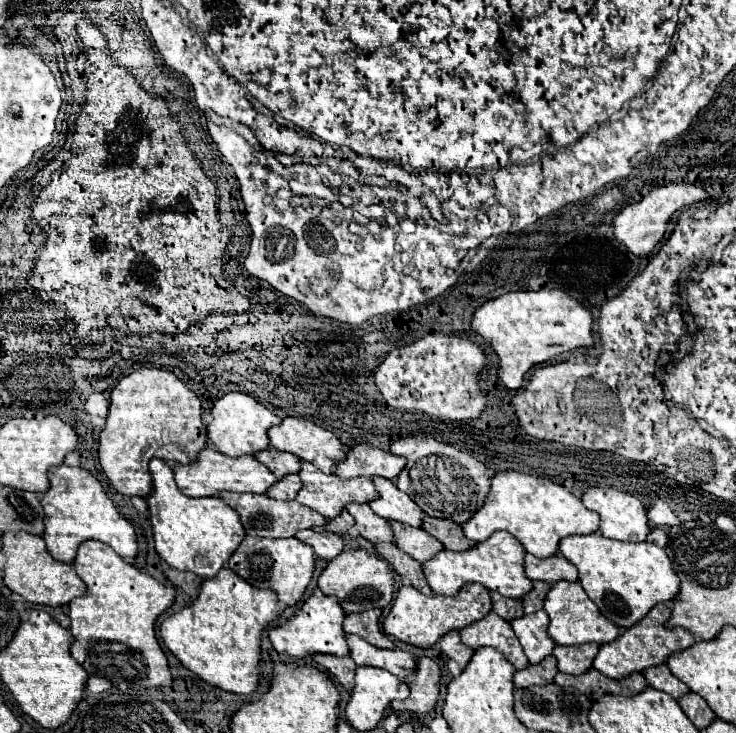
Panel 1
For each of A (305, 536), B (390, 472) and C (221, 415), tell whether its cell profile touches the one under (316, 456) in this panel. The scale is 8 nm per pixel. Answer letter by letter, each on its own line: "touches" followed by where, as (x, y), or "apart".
A: apart
B: touches (341, 461)
C: touches (268, 431)

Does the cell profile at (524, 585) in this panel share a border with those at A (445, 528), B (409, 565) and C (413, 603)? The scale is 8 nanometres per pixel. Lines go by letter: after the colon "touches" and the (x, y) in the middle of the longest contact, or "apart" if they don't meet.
A: touches (460, 551)
B: touches (426, 579)
C: touches (462, 587)

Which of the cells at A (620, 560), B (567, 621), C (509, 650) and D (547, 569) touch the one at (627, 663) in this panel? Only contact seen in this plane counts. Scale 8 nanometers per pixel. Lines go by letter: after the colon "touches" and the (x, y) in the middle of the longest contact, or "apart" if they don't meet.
A: touches (646, 614)
B: touches (612, 640)
C: apart
D: apart

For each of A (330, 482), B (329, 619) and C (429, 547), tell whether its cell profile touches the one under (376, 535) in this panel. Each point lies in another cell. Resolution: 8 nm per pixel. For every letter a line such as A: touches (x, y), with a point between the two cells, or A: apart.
A: touches (355, 502)
B: apart
C: touches (393, 531)

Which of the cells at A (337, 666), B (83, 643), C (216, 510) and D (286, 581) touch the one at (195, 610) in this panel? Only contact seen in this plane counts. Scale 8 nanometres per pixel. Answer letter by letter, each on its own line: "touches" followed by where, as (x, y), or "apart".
A: apart
B: touches (158, 637)
C: touches (216, 575)
D: touches (253, 585)

